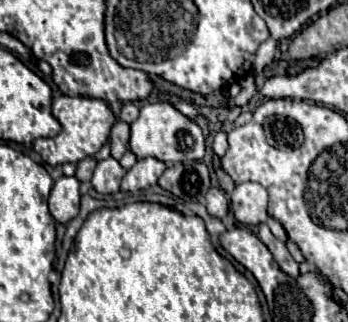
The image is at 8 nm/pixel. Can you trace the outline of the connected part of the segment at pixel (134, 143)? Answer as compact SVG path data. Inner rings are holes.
M147 103L141 107L141 113L137 121L131 123L131 137L129 137L129 151L137 155L137 159L145 157L155 157L163 161L165 165L169 163L185 163L189 161L201 161L205 155L205 137L201 127L179 113L173 105L169 103Z

